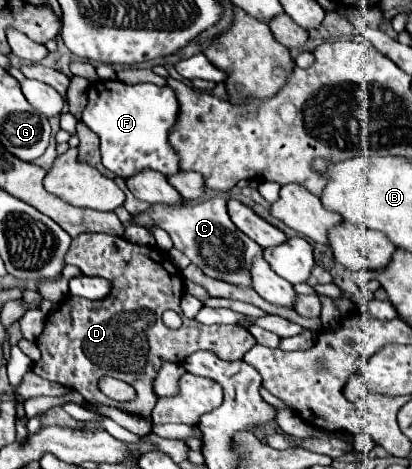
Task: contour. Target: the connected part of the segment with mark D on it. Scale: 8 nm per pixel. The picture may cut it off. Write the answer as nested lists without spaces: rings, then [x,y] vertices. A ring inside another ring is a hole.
[[[83,233],[71,241],[65,265],[75,265],[85,275],[105,277],[113,285],[113,293],[103,301],[69,295],[53,313],[49,313],[43,333],[35,339],[41,349],[41,359],[33,363],[33,373],[79,391],[87,401],[99,401],[151,419],[151,411],[157,403],[153,379],[165,361],[181,363],[195,351],[215,351],[221,359],[237,361],[257,343],[255,337],[239,325],[203,325],[183,317],[181,329],[167,329],[161,315],[171,307],[181,313],[179,301],[183,277],[169,261],[169,255],[157,247],[133,245],[123,237],[103,233]],[[155,257],[161,259],[161,263],[153,261]],[[101,377],[129,383],[137,393],[135,399],[127,403],[109,399],[99,389]]]

